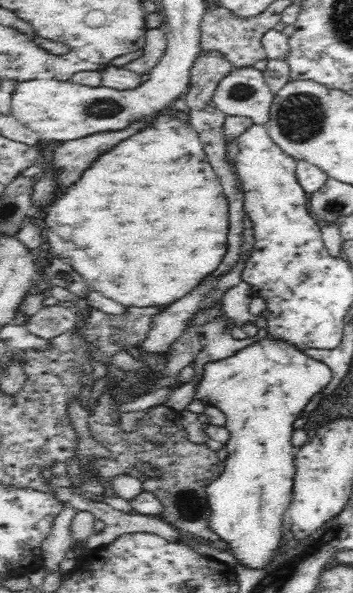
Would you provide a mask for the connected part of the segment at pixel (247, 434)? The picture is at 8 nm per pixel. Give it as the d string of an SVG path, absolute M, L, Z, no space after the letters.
M261 339L255 344L239 350L235 356L231 358L226 358L225 360L220 360L219 362L210 362L203 367L203 376L195 388L195 396L193 400L199 400L203 402L205 406L209 405L218 408L221 412L226 414L226 429L229 431L230 437L229 441L226 443L227 460L225 460L225 470L223 474L213 480L211 484L207 486L207 512L205 514L205 526L209 530L213 539L219 539L221 542L227 544L229 548L228 552L233 554L233 558L237 560L235 562L236 566L233 568L235 572L237 571L265 571L269 568L270 564L277 559L277 550L279 550L279 544L281 544L281 538L286 534L287 520L286 515L292 496L294 494L295 487L295 476L297 472L297 466L295 465L295 458L293 456L293 445L291 442L291 436L293 436L293 422L297 420L299 414L301 414L303 408L309 404L309 401L317 392L321 392L329 382L333 380L333 372L329 369L328 365L325 365L322 361L317 361L312 359L303 353L303 351L292 350L289 346L279 346L279 343L267 342L267 339Z

